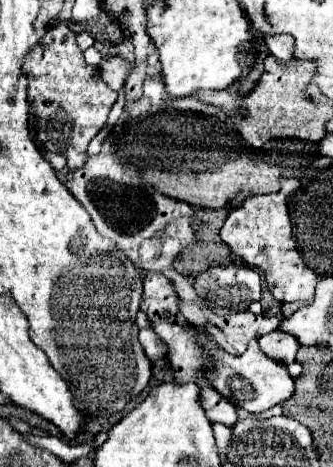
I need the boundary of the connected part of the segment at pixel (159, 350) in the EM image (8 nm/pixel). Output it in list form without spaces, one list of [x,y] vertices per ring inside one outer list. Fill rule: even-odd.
[[[151,327],[141,329],[138,335],[143,349],[145,349],[145,355],[151,363],[155,363],[157,359],[163,359],[165,357],[165,343],[161,343],[161,339],[157,339],[155,331]]]

